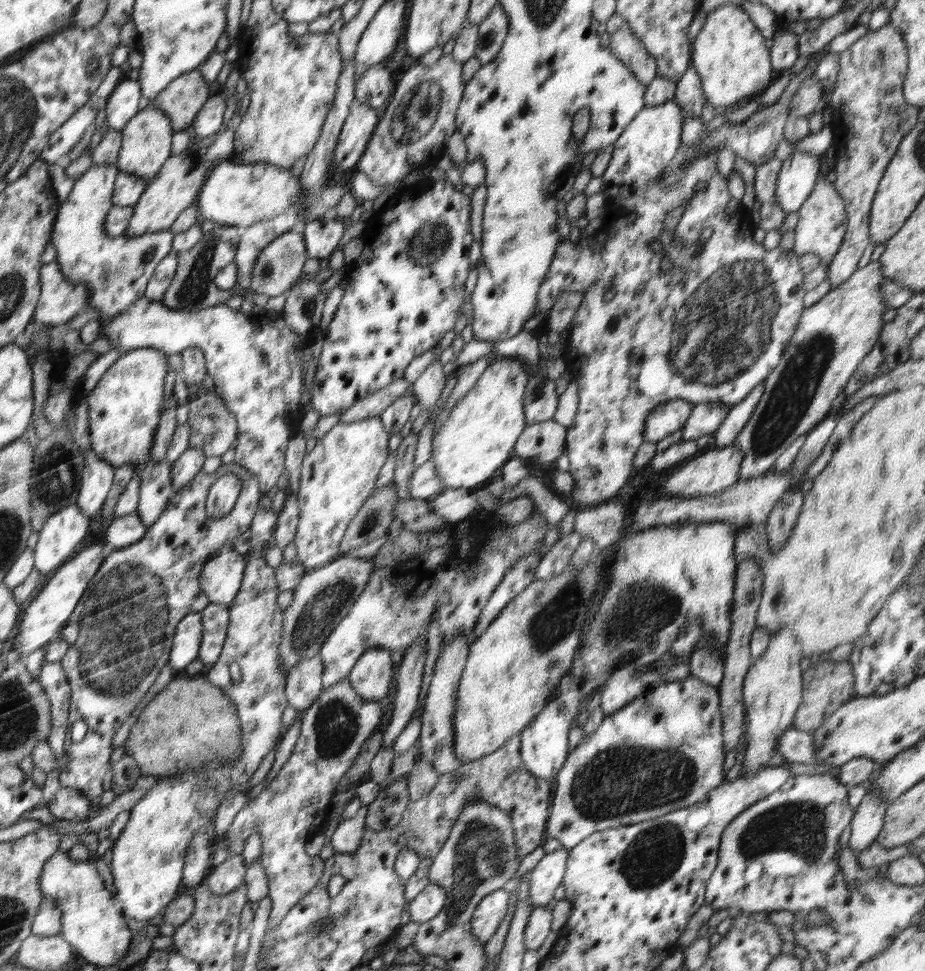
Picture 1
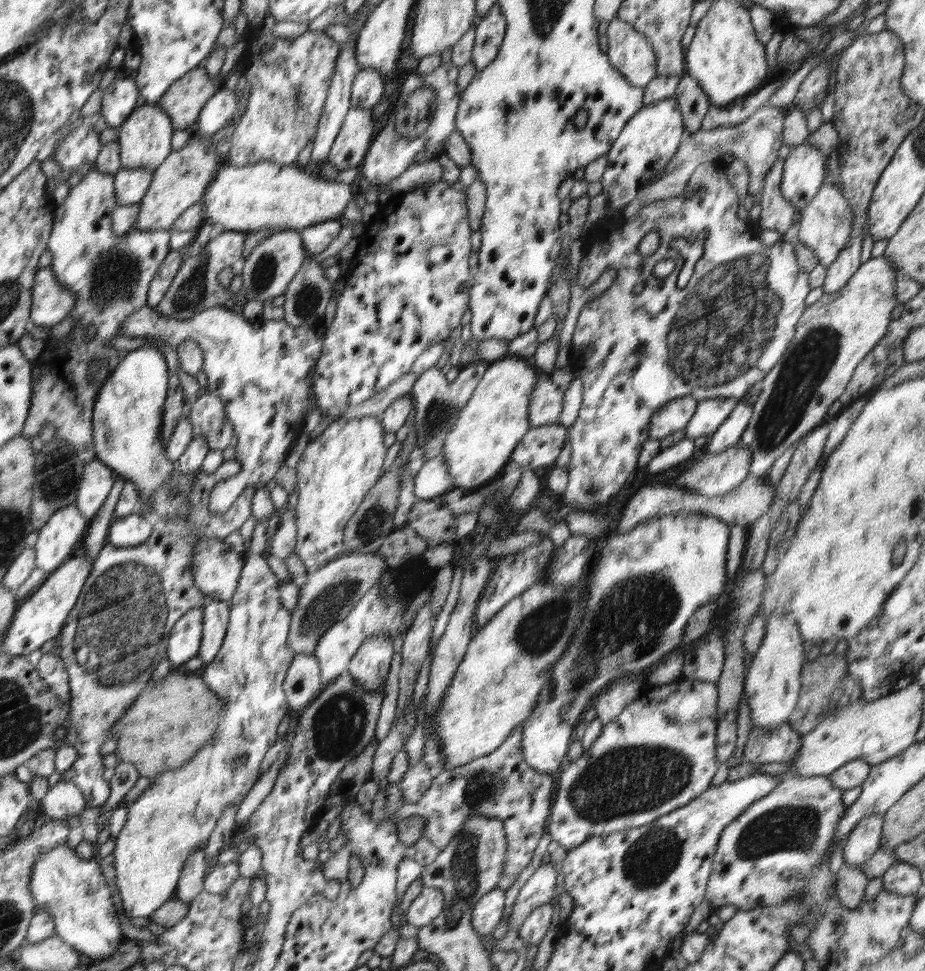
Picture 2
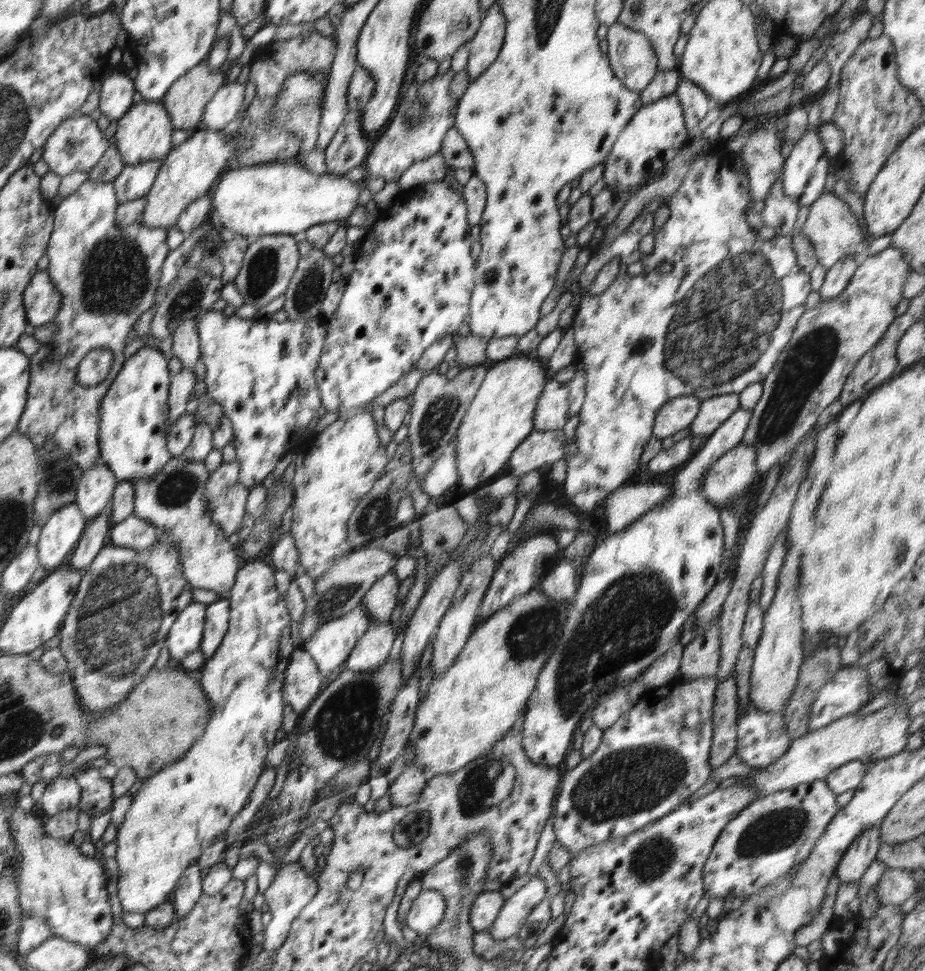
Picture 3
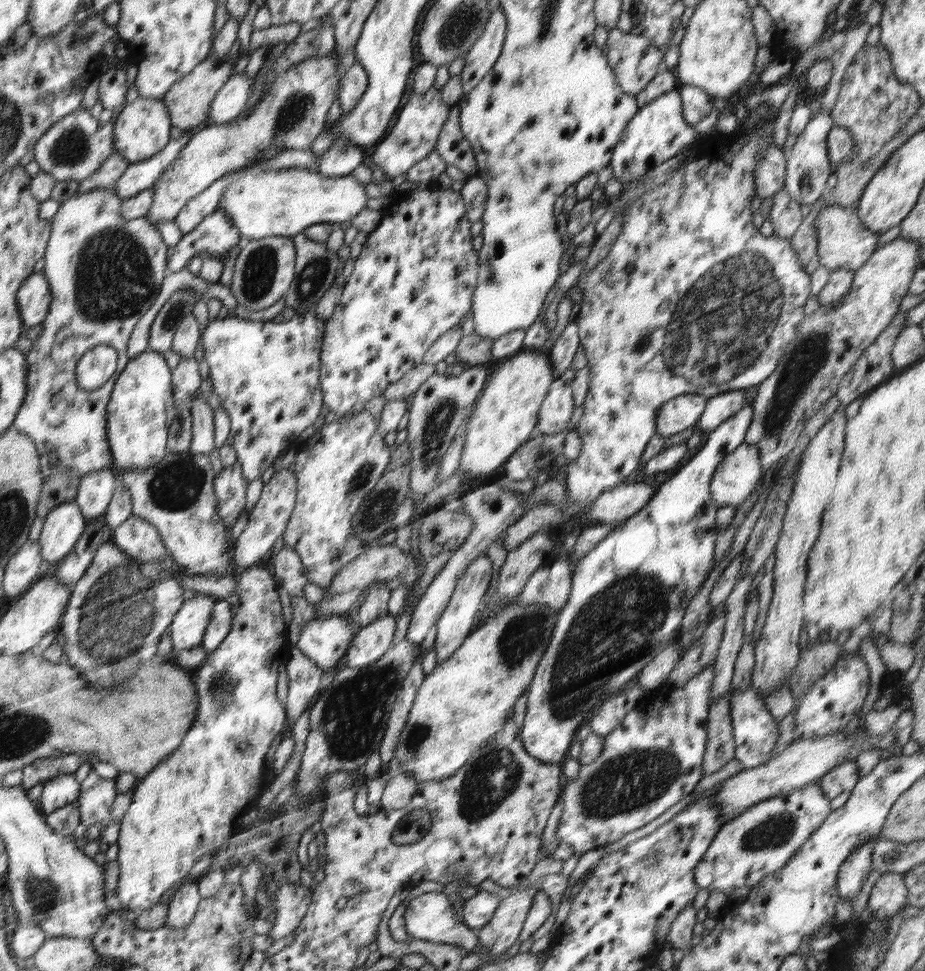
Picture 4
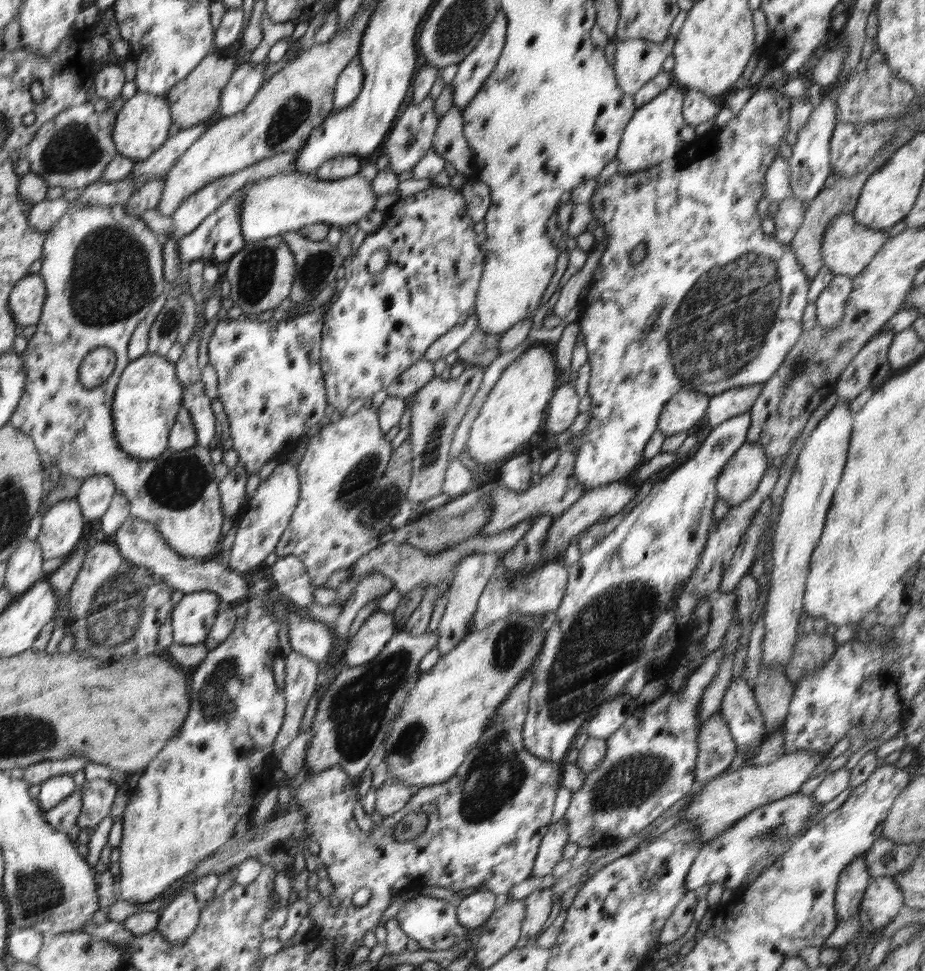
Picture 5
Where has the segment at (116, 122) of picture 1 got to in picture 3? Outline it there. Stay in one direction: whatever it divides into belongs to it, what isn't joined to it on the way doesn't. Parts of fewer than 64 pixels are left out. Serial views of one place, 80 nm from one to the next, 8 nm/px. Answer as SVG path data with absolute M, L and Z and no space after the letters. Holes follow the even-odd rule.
M114 72L100 86L100 111L111 120L118 120L134 105L134 81L129 76Z

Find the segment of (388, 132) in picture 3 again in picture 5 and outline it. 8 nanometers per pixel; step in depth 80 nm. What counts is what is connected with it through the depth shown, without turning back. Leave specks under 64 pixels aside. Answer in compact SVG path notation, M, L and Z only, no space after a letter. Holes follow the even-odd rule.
M426 97L420 102L410 102L404 114L400 116L393 128L393 135L388 137L387 143L382 148L382 154L389 157L389 166L397 175L406 170L411 171L420 159L430 150L435 130L440 118L434 115L435 101L431 97Z

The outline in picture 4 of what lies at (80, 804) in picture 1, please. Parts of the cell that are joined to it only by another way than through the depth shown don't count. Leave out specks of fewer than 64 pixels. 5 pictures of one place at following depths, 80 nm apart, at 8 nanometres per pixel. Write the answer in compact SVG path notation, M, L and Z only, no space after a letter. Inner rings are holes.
M62 775L55 779L46 781L42 788L40 804L44 810L44 815L50 815L56 810L77 802L82 791L82 785L75 779L75 775Z

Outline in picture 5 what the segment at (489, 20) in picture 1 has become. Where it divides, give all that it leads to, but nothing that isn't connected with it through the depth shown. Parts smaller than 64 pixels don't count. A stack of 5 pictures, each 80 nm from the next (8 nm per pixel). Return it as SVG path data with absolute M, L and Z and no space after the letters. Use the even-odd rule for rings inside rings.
M500 9L476 48L457 64L457 73L449 87L453 92L452 105L458 108L458 111L466 111L466 107L494 70L504 48L506 31L507 16Z

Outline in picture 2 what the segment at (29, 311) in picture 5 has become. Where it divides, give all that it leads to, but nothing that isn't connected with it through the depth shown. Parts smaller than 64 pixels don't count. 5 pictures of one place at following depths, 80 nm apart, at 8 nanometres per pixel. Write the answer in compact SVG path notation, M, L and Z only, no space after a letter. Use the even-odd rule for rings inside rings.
M50 265L36 272L31 302L32 326L50 329L72 312L75 307L75 293L66 285L60 286Z

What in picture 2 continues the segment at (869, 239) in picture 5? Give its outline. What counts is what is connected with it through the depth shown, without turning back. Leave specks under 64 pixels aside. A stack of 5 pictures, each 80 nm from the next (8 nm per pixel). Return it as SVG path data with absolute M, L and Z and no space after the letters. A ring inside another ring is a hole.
M822 184L818 194L803 208L796 242L808 245L819 263L828 268L847 245L853 229L853 214L848 201L834 184Z

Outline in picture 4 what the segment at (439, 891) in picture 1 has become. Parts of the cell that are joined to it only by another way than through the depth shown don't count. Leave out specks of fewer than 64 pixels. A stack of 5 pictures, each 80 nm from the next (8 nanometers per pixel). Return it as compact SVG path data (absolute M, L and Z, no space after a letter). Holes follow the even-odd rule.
M428 892L412 899L404 911L404 925L407 935L416 940L429 940L430 942L440 942L440 944L450 944L450 946L461 946L465 950L475 950L479 942L477 932L467 928L464 924L456 922L453 906L446 894Z

